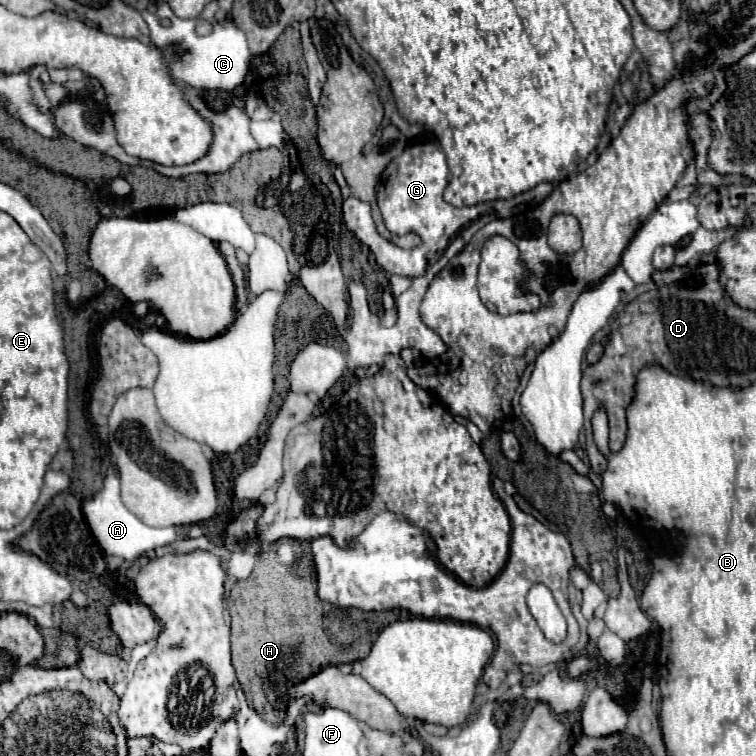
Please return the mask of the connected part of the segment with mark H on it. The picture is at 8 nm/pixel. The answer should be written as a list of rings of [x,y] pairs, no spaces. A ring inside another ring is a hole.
[[[292,541],[292,545],[296,559],[290,565],[282,565],[276,559],[276,553],[262,551],[252,575],[238,581],[228,599],[232,617],[232,663],[236,667],[238,681],[248,701],[252,697],[252,701],[266,705],[260,716],[275,727],[286,717],[289,701],[282,697],[290,687],[310,679],[326,665],[350,663],[354,659],[354,653],[340,645],[332,645],[324,633],[324,603],[316,595],[316,569],[310,543]],[[254,675],[260,679],[260,687],[246,689],[246,683],[256,685]],[[262,695],[266,701],[262,701]]]

